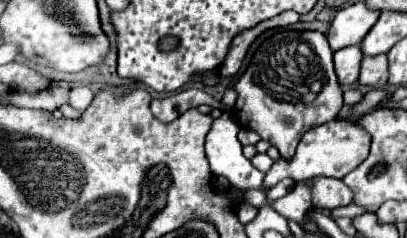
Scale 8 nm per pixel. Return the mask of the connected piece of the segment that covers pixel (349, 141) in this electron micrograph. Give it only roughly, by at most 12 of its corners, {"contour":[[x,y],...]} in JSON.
{"contour":[[351,119],[313,127],[291,159],[265,175],[341,179],[369,155],[371,137]]}

